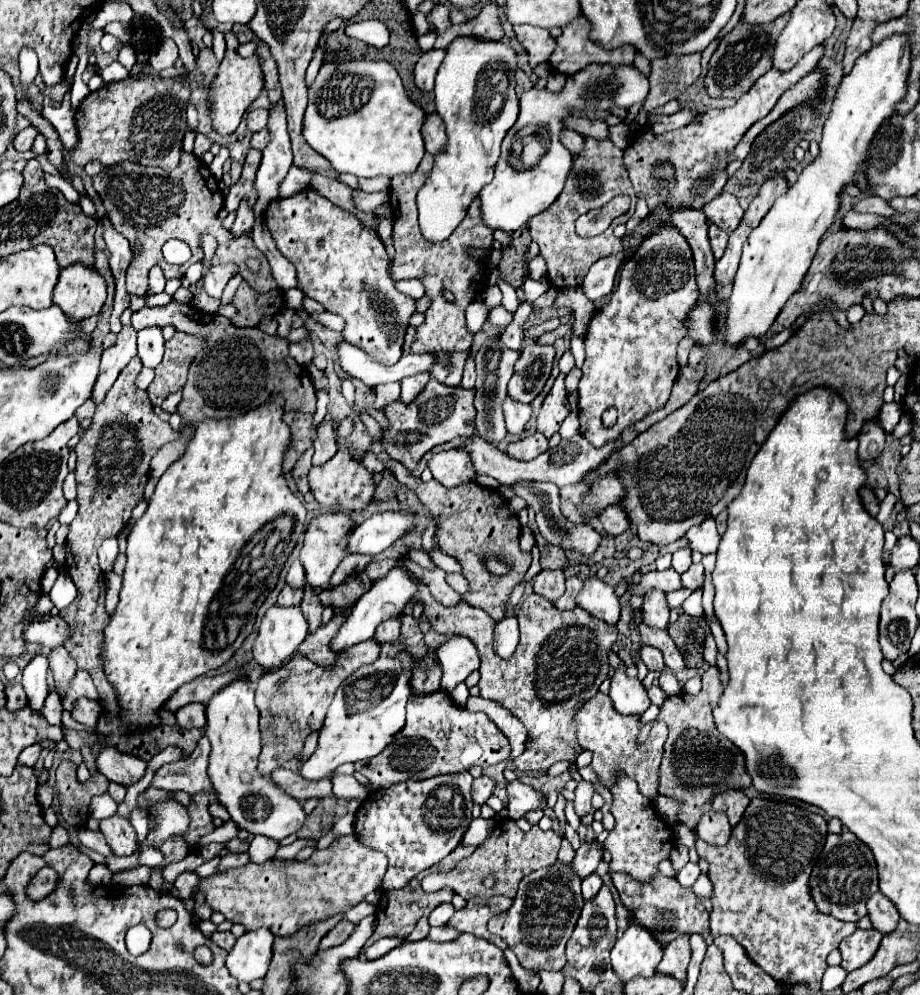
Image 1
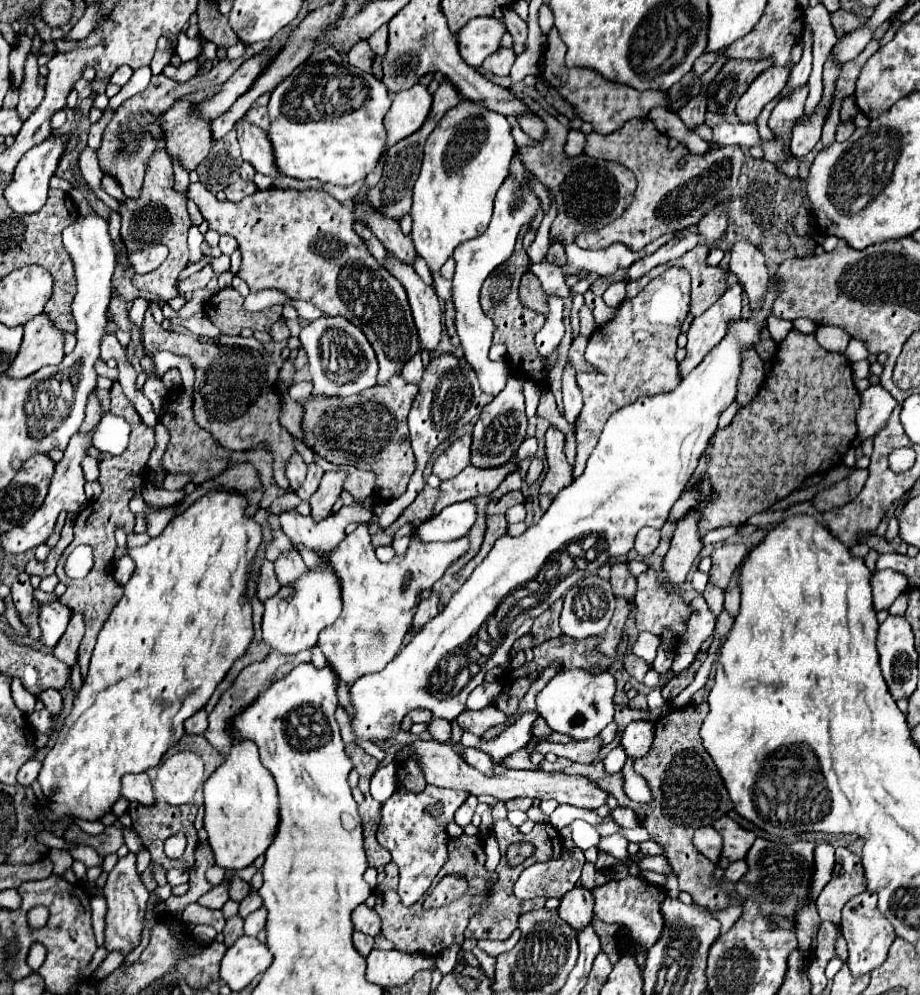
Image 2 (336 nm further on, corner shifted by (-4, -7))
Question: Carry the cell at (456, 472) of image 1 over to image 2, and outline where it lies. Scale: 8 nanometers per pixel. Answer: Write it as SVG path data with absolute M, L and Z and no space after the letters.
M463 435L455 439L445 451L439 453L439 457L433 463L433 475L437 475L441 481L451 479L469 465L469 459L471 459L471 437Z

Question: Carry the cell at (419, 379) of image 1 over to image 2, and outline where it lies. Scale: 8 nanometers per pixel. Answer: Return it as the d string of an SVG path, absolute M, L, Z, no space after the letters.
M415 353L401 369L403 379L407 379L409 383L419 383L421 375L423 375L423 363L421 363L421 353Z

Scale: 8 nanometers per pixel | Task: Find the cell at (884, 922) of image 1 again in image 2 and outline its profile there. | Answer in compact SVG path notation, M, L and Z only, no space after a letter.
M865 891L861 895L855 895L855 899L851 899L847 903L847 907L843 907L841 913L841 933L847 941L847 965L853 977L871 973L875 967L879 967L885 959L887 959L887 951L895 939L895 931L891 927L891 923L887 923L887 919L883 919L881 911L877 909L877 899L873 891Z

